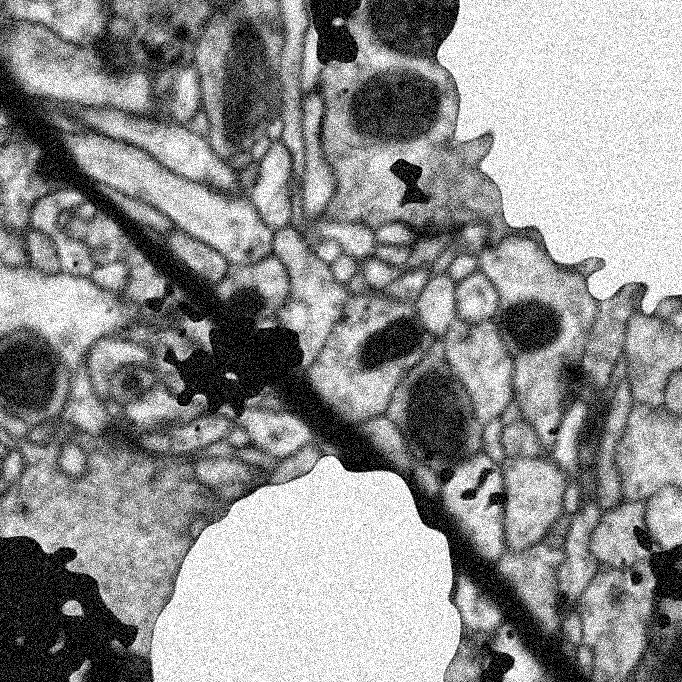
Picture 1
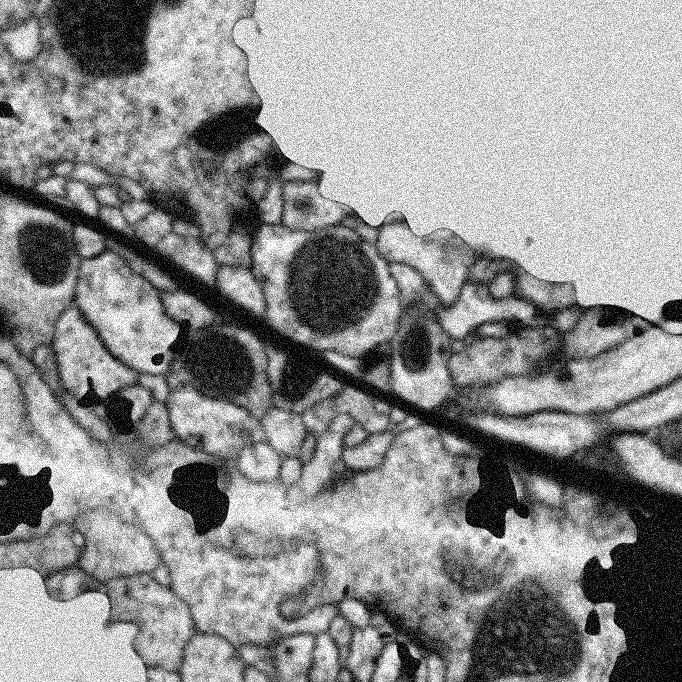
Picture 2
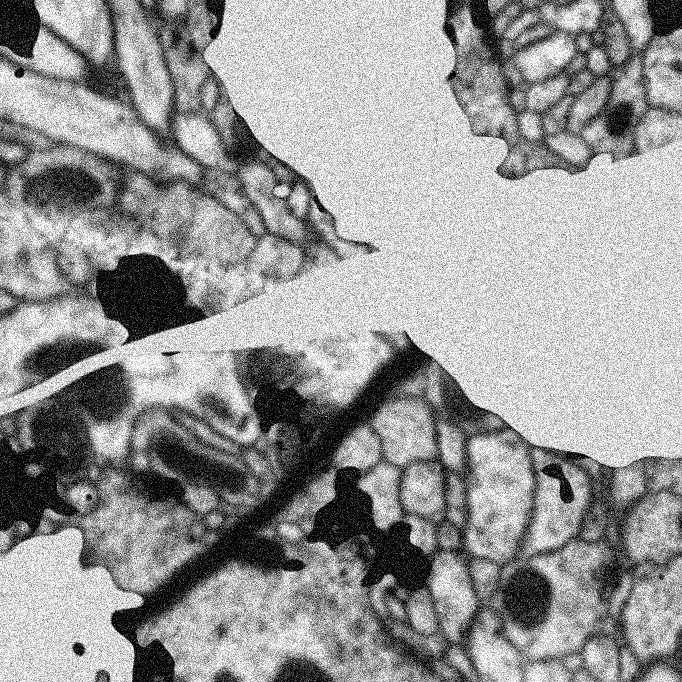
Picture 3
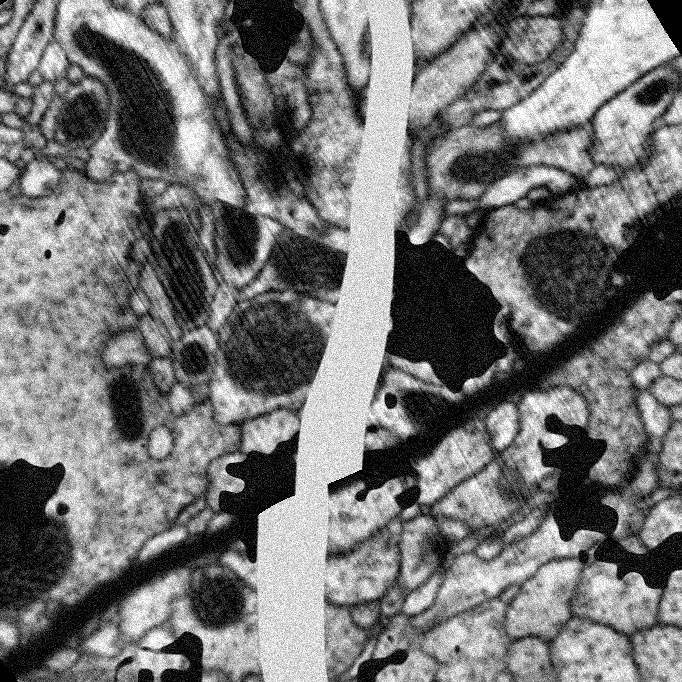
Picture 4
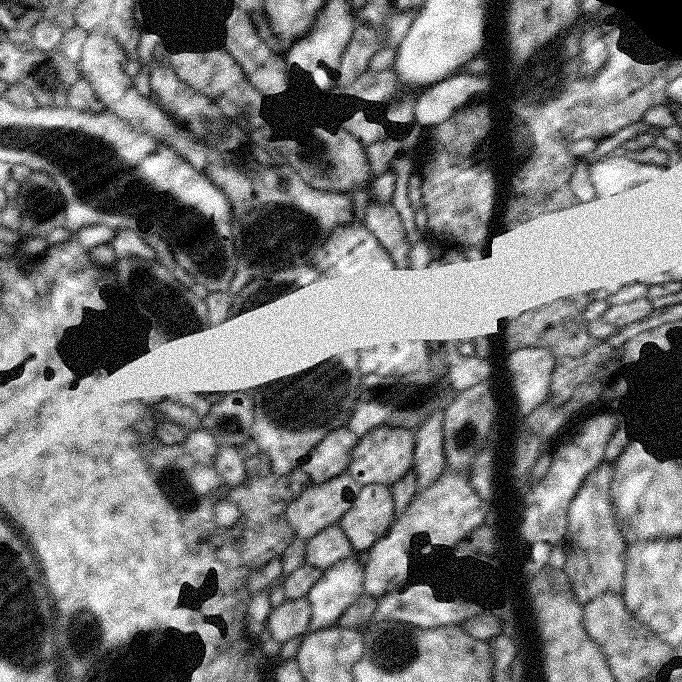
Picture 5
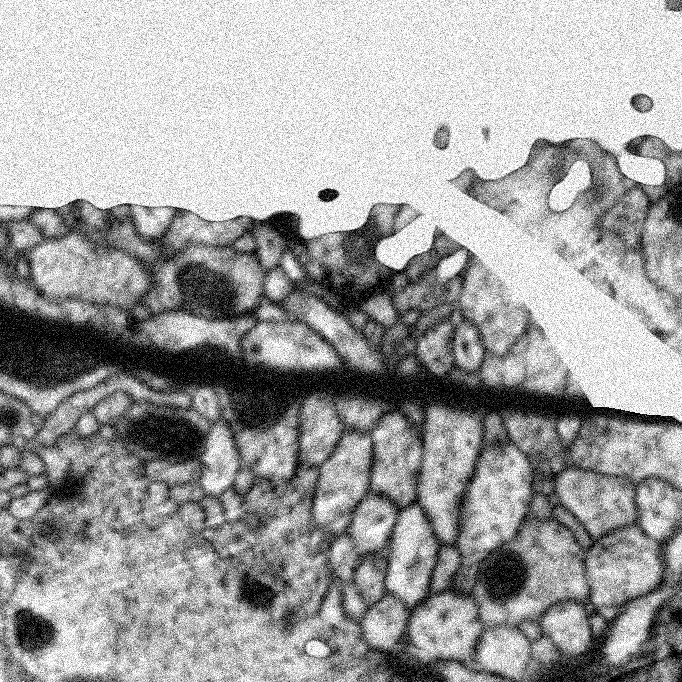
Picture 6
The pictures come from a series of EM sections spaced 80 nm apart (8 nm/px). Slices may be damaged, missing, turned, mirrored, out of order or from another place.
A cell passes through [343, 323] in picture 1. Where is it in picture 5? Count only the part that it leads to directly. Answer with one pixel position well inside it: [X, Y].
[405, 401]

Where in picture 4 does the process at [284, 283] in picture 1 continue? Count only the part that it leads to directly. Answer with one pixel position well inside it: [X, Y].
[327, 253]

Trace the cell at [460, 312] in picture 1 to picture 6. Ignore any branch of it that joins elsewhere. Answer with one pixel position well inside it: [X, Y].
[469, 350]

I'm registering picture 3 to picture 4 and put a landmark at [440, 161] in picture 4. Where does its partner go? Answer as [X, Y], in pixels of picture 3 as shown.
[229, 161]

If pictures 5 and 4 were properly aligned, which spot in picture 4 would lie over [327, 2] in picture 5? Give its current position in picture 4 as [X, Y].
[456, 57]

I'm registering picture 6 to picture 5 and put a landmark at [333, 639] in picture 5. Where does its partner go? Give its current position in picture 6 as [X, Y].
[441, 611]

